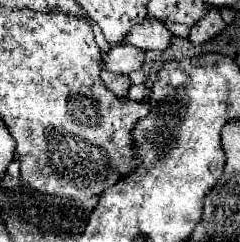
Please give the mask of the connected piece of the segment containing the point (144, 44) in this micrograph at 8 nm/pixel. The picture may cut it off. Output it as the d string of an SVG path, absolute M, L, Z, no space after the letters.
M145 17L141 23L137 23L135 27L131 27L131 31L123 37L121 43L129 43L135 45L143 51L151 49L151 51L165 51L169 45L171 33L165 25L161 25L157 19L153 17Z

